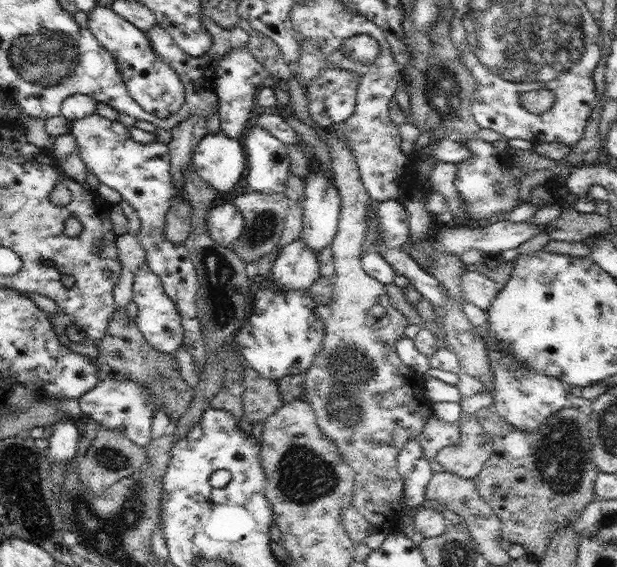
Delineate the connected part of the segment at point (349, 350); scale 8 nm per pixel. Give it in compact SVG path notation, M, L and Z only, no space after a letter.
M326 132L326 141L330 145L329 157L334 174L335 186L340 194L340 217L337 232L332 241L335 275L333 279L331 318L324 322L324 339L320 353L316 353L312 365L304 373L304 400L310 404L316 415L316 425L325 437L329 437L338 447L338 453L354 471L354 499L351 503L357 511L374 527L375 530L398 532L399 525L406 514L403 505L404 478L397 468L400 450L408 440L418 437L424 425L433 415L433 401L424 391L425 379L404 362L396 353L396 342L405 336L408 325L406 315L392 307L386 287L370 277L361 264L362 242L366 236L368 201L371 197L360 180L359 167L356 164L352 148L346 140L340 140L336 134Z

